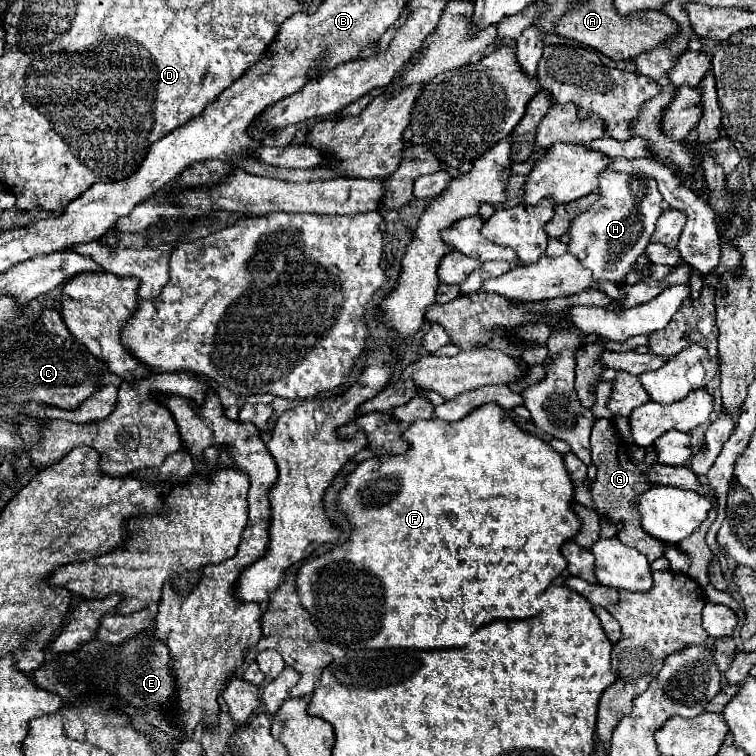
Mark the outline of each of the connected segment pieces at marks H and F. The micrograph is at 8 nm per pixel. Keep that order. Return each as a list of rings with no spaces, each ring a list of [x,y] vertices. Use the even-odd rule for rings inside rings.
[[[603,171],[599,173],[599,199],[591,209],[575,217],[567,229],[569,253],[575,255],[583,267],[593,271],[595,281],[615,281],[623,285],[627,273],[633,269],[639,255],[651,241],[655,221],[661,215],[661,193],[657,183],[649,177]]]
[[[493,403],[473,409],[467,417],[459,421],[427,419],[415,421],[403,433],[409,441],[409,451],[405,455],[383,455],[371,457],[359,463],[345,481],[345,487],[337,495],[337,511],[345,513],[351,523],[351,535],[345,543],[333,547],[329,553],[315,561],[305,563],[297,573],[297,595],[301,605],[311,613],[317,633],[343,649],[447,649],[463,647],[469,637],[483,625],[495,619],[527,619],[541,611],[541,595],[549,583],[567,567],[561,555],[561,545],[577,533],[577,519],[573,517],[569,505],[573,501],[573,485],[565,471],[563,457],[553,451],[545,441],[535,435],[521,431],[513,419]]]

